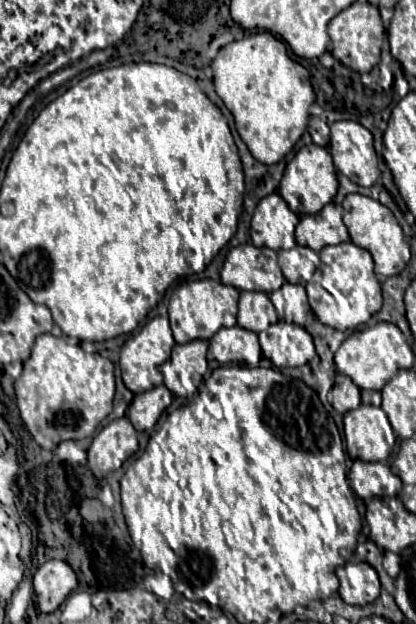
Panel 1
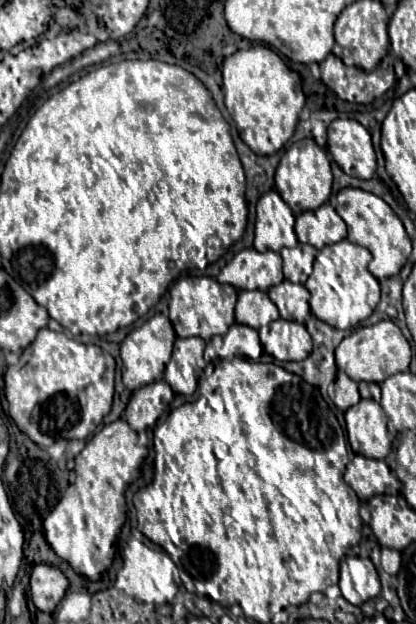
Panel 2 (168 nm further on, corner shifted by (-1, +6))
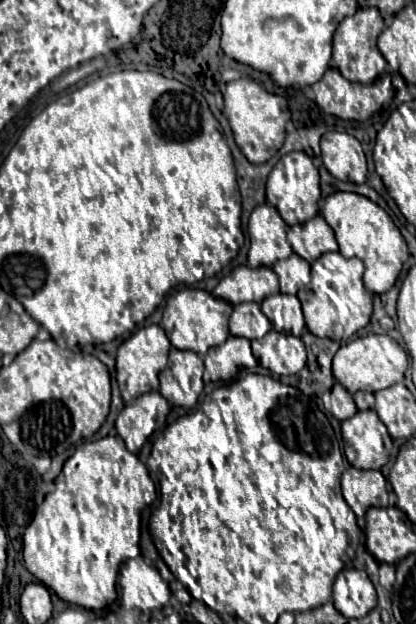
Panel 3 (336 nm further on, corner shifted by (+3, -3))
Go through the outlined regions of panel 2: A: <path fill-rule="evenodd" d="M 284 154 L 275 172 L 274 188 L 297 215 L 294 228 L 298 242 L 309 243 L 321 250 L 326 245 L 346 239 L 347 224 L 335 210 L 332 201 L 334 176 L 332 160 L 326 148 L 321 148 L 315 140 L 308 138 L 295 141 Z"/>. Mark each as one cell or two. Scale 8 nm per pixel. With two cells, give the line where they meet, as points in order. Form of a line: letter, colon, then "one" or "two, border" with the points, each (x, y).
A: two, border (331, 201), (326, 201), (312, 210), (304, 210), (297, 215)

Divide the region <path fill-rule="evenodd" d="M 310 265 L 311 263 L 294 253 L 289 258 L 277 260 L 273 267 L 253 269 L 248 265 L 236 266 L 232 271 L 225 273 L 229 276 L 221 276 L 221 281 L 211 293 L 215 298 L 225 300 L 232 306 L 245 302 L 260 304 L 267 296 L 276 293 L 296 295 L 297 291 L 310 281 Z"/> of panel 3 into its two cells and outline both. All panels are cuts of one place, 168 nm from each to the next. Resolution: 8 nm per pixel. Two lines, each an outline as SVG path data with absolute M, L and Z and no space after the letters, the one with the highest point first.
M294 253L289 258L277 260L273 271L280 282L280 293L296 295L310 281L310 265L307 260Z
M240 265L225 274L229 276L223 274L211 293L232 306L245 302L260 304L267 296L280 293L279 278L272 267L253 269Z

